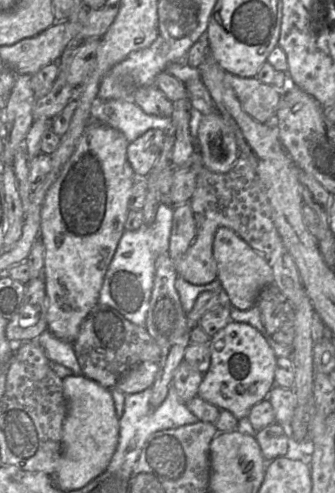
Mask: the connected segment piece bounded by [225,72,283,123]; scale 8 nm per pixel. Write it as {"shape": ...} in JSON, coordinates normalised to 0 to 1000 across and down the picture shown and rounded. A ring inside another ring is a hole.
{"shape":[[[675,146],[672,164],[699,183],[725,221],[776,249],[803,249],[818,243],[821,229],[842,201],[842,183],[821,178],[809,170],[791,170],[764,156],[731,158]]]}

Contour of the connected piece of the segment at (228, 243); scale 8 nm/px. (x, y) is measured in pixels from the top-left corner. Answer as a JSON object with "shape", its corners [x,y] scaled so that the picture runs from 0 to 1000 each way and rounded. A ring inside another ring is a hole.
{"shape":[[[654,460],[648,465],[636,489],[636,521],[648,535],[648,566],[693,623],[716,629],[743,627],[761,619],[773,590],[815,574],[815,548],[797,525],[687,462]]]}

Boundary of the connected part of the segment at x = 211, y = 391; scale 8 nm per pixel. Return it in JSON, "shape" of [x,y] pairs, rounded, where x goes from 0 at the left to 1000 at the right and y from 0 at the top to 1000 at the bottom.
{"shape":[[[690,649],[630,684],[630,734],[588,803],[687,834],[710,852],[737,852],[746,830],[797,803],[821,779],[827,722],[794,686],[755,661]]]}

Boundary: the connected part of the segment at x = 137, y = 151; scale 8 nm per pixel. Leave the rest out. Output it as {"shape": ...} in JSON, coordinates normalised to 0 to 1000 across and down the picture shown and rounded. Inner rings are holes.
{"shape":[[[448,262],[379,298],[379,323],[409,359],[436,359],[478,316],[496,268]]]}

